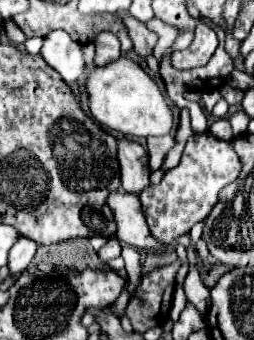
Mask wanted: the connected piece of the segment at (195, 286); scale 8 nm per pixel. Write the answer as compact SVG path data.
M188 235L180 237L178 243L186 245L186 249L188 249L188 259L190 259L190 273L188 273L186 281L184 281L184 293L186 293L186 297L188 297L190 301L194 301L194 305L198 307L198 311L200 311L202 315L206 315L208 305L210 305L210 291L208 291L208 287L202 283L202 277L200 277L200 273L198 273L198 269L196 269L196 261L198 261L198 259L196 259L196 247L190 243Z

